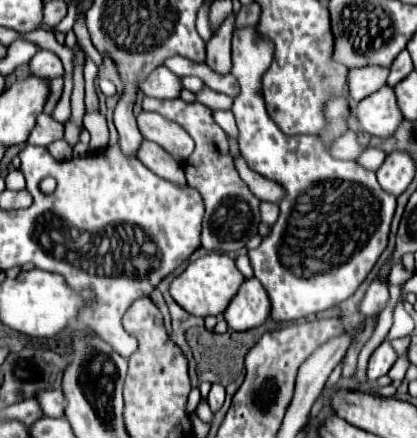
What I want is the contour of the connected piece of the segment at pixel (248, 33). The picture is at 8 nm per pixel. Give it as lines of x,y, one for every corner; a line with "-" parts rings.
257,25
243,27
233,33
233,69
231,75
239,83
239,95
233,99
233,115
239,127
239,149
247,165
259,175
279,183
285,189
285,197
279,203
281,213
277,223
271,227
269,235
263,237
257,249
251,249
249,261
255,277
265,287
271,301
273,321
295,321
311,315
311,311
325,311
341,301
349,299
357,287
363,283
367,273
373,269
375,261
387,247
389,225
395,213
395,197
381,191
375,171
367,171
359,163
341,161
331,155
329,147
335,139
345,135
349,119
349,103
345,97
331,97
325,103
327,127
317,135
285,135
269,117
261,79
265,69
273,61
273,41
257,31

